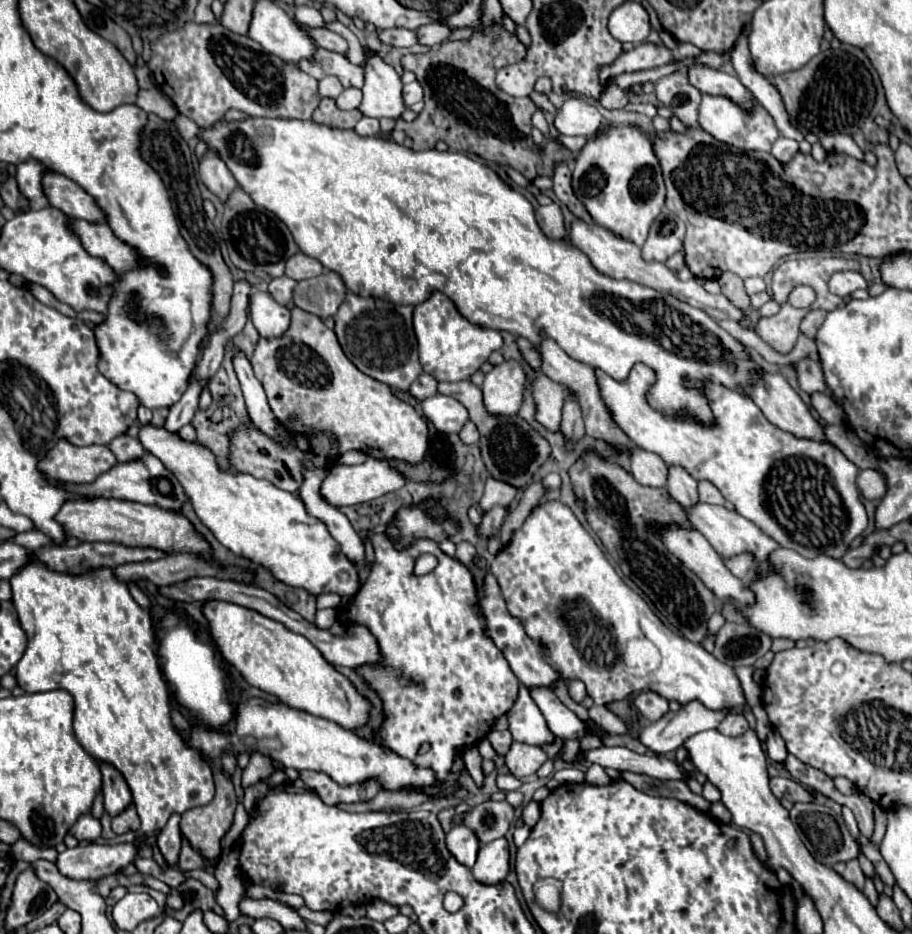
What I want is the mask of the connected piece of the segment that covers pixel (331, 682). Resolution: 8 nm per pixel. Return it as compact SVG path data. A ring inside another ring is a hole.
M206 600L202 604L202 614L210 624L210 634L220 654L244 676L248 684L276 694L292 708L332 720L346 730L366 724L370 702L356 692L346 676L322 658L320 650L310 640L288 630L280 622L258 614L256 610L224 600Z

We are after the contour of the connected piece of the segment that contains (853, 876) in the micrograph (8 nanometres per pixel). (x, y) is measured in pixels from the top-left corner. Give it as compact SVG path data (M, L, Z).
M848 860L848 862L838 862L834 864L834 870L838 874L846 874L848 882L854 882L854 886L858 886L860 890L864 888L864 872L860 870L858 860Z

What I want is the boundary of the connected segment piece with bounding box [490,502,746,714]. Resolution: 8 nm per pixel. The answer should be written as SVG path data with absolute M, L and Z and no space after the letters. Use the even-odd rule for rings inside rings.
M548 502L536 508L522 528L514 532L510 544L494 558L490 570L500 584L508 612L518 618L526 634L544 648L546 662L562 680L584 682L594 704L602 706L614 700L626 700L632 692L646 688L680 704L700 700L710 710L732 708L738 714L742 712L746 698L734 670L718 662L700 644L692 644L668 630L642 596L628 588L616 574L594 538L582 528L568 506ZM570 598L586 598L586 606L590 606L590 622L586 622L586 630L578 630L578 634L570 634L570 626L558 618ZM634 638L646 638L658 648L662 660L656 672L632 676L624 670L624 650L628 640Z

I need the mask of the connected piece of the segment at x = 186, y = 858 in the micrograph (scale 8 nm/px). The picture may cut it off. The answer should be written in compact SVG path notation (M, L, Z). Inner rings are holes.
M182 838L182 848L180 848L180 856L178 856L178 868L194 870L194 868L202 868L202 866L204 866L204 856L198 850L194 850L186 838Z

